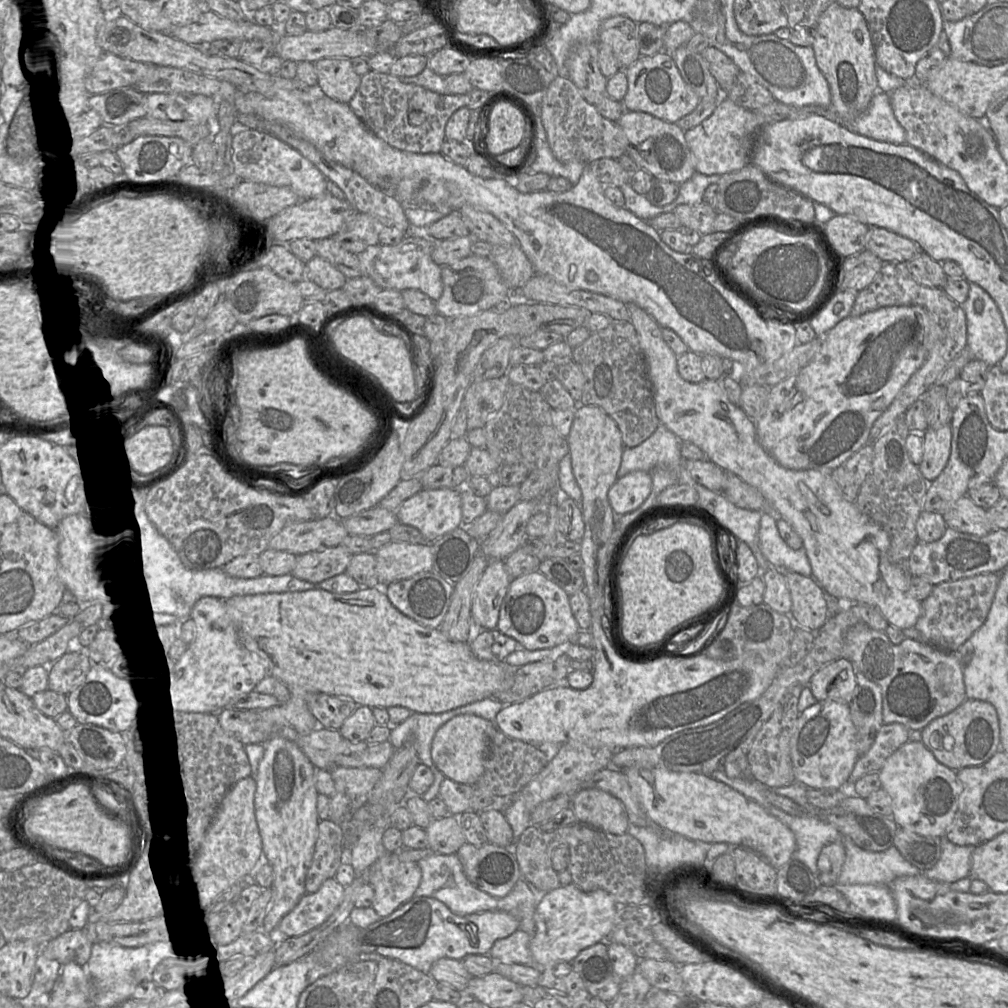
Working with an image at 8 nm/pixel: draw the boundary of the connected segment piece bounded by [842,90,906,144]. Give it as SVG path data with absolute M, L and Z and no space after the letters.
M878 90L864 113L842 122L854 132L876 141L906 143L905 130L894 115L889 94Z

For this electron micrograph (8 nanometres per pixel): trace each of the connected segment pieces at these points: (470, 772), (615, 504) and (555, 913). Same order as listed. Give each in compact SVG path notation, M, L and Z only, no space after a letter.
M461 714L442 725L435 733L431 744L434 765L446 777L457 783L475 785L484 773L485 759L490 741L497 727L474 714Z
M634 471L617 479L608 492L608 499L615 514L623 516L638 509L651 490L651 473Z
M573 883L560 885L538 899L534 913L535 933L530 951L535 962L544 967L555 962L571 962L585 948L604 941L613 929L617 903L608 892L585 892Z

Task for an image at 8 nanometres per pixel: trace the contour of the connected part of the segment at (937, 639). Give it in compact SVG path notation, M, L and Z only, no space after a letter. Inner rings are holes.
M984 573L933 585L931 594L921 602L922 614L914 626L922 641L946 652L956 652L984 624L998 587L1000 574Z

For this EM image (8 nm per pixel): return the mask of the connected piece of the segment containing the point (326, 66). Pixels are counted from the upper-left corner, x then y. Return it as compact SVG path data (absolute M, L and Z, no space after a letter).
M323 58L315 62L314 67L319 89L331 99L348 104L361 82L351 59Z

